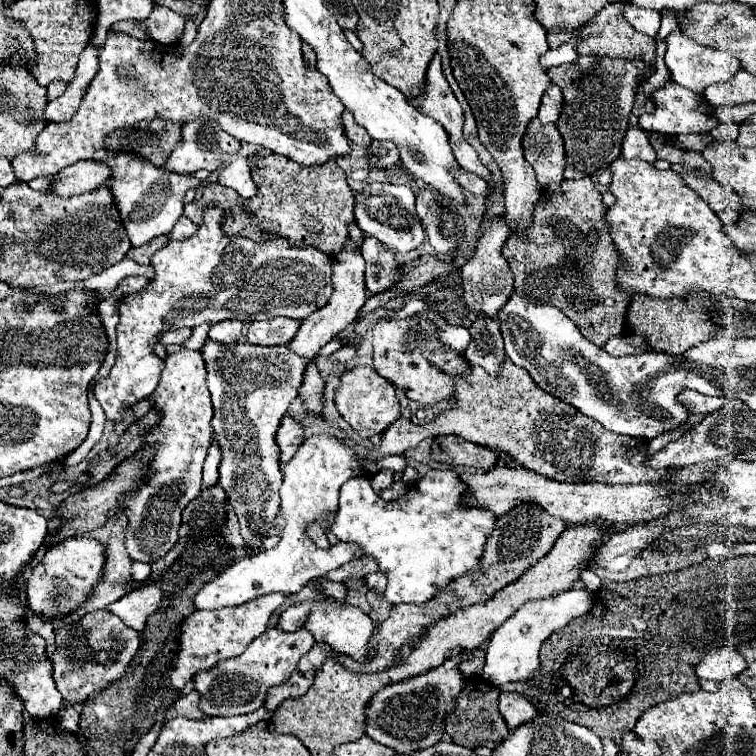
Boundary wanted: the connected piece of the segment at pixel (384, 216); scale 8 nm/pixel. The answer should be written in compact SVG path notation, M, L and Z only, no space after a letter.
M373 183L355 197L355 221L361 231L379 239L395 253L409 253L425 243L425 231L415 211L415 195L409 185Z

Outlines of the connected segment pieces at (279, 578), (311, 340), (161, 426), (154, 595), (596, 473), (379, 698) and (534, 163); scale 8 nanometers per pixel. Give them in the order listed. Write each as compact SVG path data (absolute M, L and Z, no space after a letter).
M319 433L303 441L293 459L281 465L281 469L281 513L287 525L283 529L279 545L271 551L255 553L253 557L241 557L241 561L235 561L217 579L205 583L201 591L195 595L197 609L233 607L267 593L299 593L305 587L305 583L309 583L313 577L325 575L361 555L357 545L351 543L333 545L329 551L319 549L307 535L307 527L311 523L319 523L331 515L337 515L339 487L353 477L371 477L371 463L359 457L357 451L343 439Z
M347 237L343 249L339 255L333 257L333 295L329 299L327 305L323 305L321 309L317 309L313 315L309 315L297 335L293 337L293 341L289 343L289 347L303 355L303 357L313 357L325 343L329 343L333 339L333 335L341 329L345 329L359 313L359 309L363 307L363 303L367 301L367 291L365 291L365 259L359 251L359 247L353 243L351 237Z
M181 349L179 353L173 353L165 359L161 381L151 395L155 409L161 411L161 419L145 437L145 447L151 445L155 449L155 457L149 463L149 475L145 483L137 493L125 497L127 507L123 509L123 513L129 515L125 547L135 561L153 563L177 543L181 513L187 503L201 493L201 469L213 435L213 407L205 377L207 373L201 353Z
M143 585L143 587L133 589L125 597L117 599L115 603L107 605L107 609L111 613L115 613L117 617L121 617L125 621L125 625L141 631L147 617L157 611L157 607L161 603L161 597L163 597L163 593L161 593L159 587Z
M509 359L501 365L501 375L493 377L481 367L473 367L473 373L469 379L457 379L457 407L451 411L441 413L435 421L425 425L413 425L407 419L397 419L381 437L381 443L373 447L375 453L369 455L369 459L377 459L383 455L399 455L405 449L413 449L421 439L425 437L437 437L437 435L459 435L471 443L495 449L499 453L509 453L513 461L525 469L531 469L535 473L541 473L543 477L549 477L553 481L561 483L607 483L607 485L639 485L639 483L661 483L671 481L677 469L673 473L657 473L657 469L649 469L645 461L649 459L647 453L647 441L641 441L639 437L625 437L617 433L609 433L599 421L593 421L591 417L585 417L583 413L577 413L573 405L559 401L557 397L551 397L543 389L535 385L535 381L529 377L529 373Z
M465 653L445 659L441 667L429 669L417 677L385 685L375 697L371 697L369 705L365 705L365 733L373 741L407 755L415 749L437 743L443 737L445 719L455 709L455 697L463 687L463 675L457 669L461 659L465 659Z
M535 117L533 123L527 125L523 137L523 151L527 163L535 169L537 181L543 189L561 191L563 171L565 171L565 143L561 141L561 133L557 125L541 125Z

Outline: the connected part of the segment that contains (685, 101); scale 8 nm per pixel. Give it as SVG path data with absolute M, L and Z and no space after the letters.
M677 83L665 85L659 91L653 93L653 111L643 113L639 117L639 125L645 131L659 131L659 133L669 133L669 135L681 135L681 133L709 133L713 127L719 125L717 117L709 113L711 105L707 99L699 93L693 93Z

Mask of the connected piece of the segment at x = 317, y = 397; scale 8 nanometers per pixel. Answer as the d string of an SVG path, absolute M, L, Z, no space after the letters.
M315 363L309 365L303 385L299 387L299 395L305 399L307 411L321 411L323 409L323 387L325 387L325 383L323 383Z

